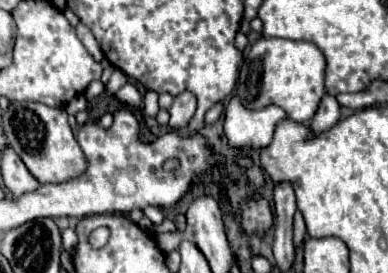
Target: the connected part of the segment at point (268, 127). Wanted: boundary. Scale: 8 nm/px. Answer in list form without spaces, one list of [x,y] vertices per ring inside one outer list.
[[[234,96],[224,110],[224,132],[230,144],[242,152],[250,148],[264,148],[272,142],[276,122],[282,122],[286,112],[278,106],[266,106],[262,110],[248,110]]]

